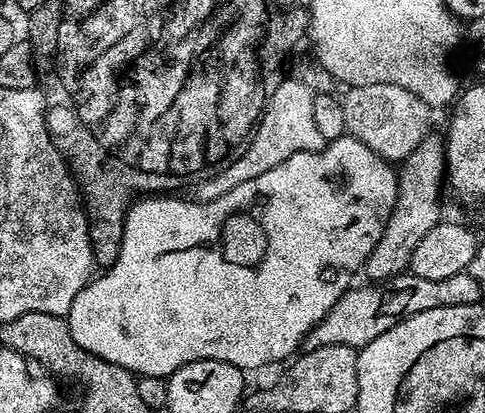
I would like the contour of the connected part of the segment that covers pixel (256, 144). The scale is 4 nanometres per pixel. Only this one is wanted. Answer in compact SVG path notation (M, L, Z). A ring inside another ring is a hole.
M283 79L279 87L269 94L269 100L261 112L261 119L253 136L249 138L243 155L231 163L219 175L211 175L211 179L200 181L195 187L195 197L198 201L210 201L219 199L219 195L227 195L239 183L247 183L247 179L255 179L255 175L263 175L263 171L271 171L279 163L283 163L291 155L296 153L318 153L325 148L326 142L323 135L315 128L315 122L311 120L313 111L314 93L302 83L290 79Z

